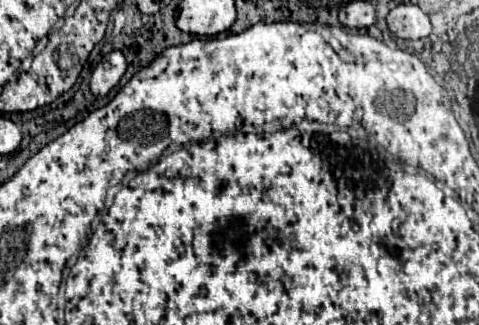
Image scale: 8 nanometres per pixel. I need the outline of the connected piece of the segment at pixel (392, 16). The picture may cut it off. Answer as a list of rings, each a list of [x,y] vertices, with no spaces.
[[[397,5],[389,11],[387,25],[401,39],[421,39],[431,33],[431,21],[417,5]]]

